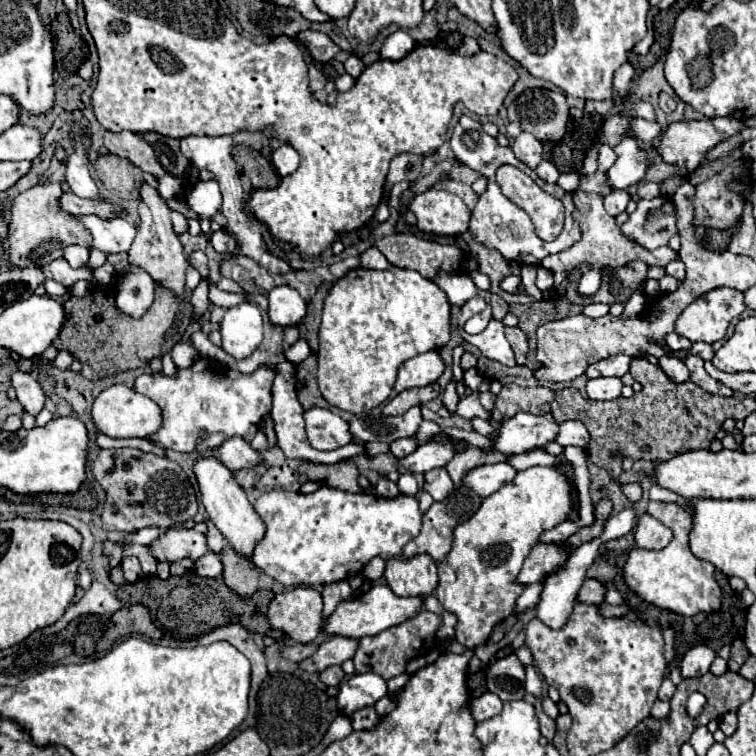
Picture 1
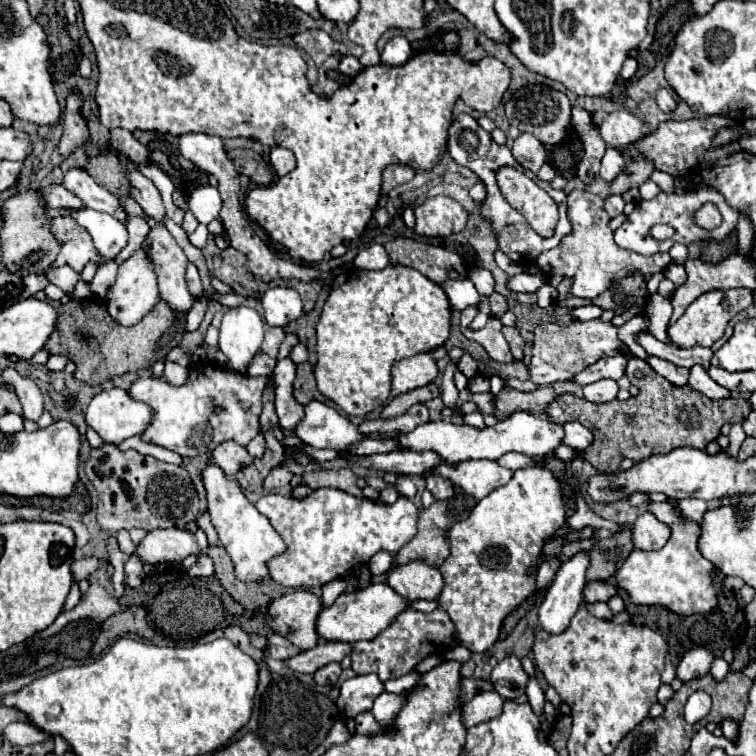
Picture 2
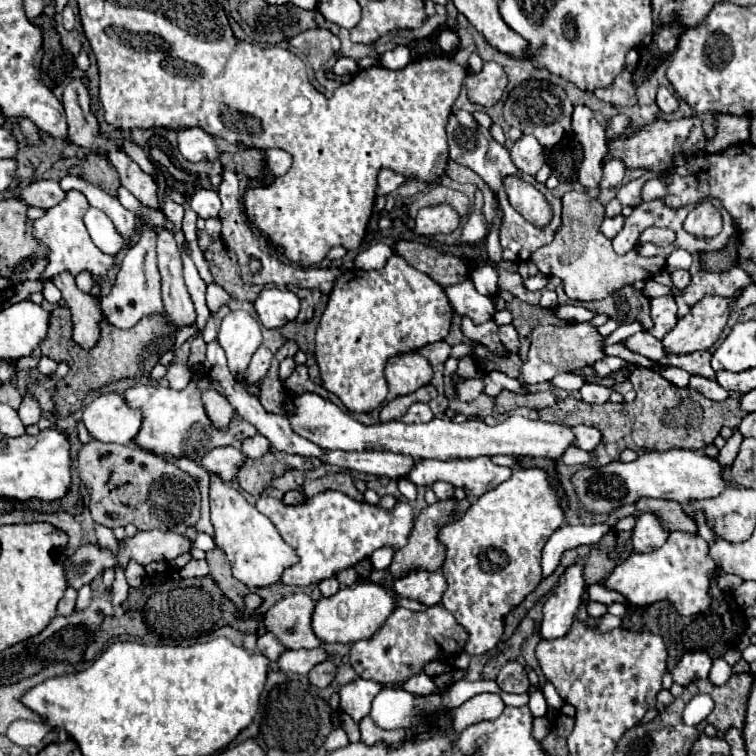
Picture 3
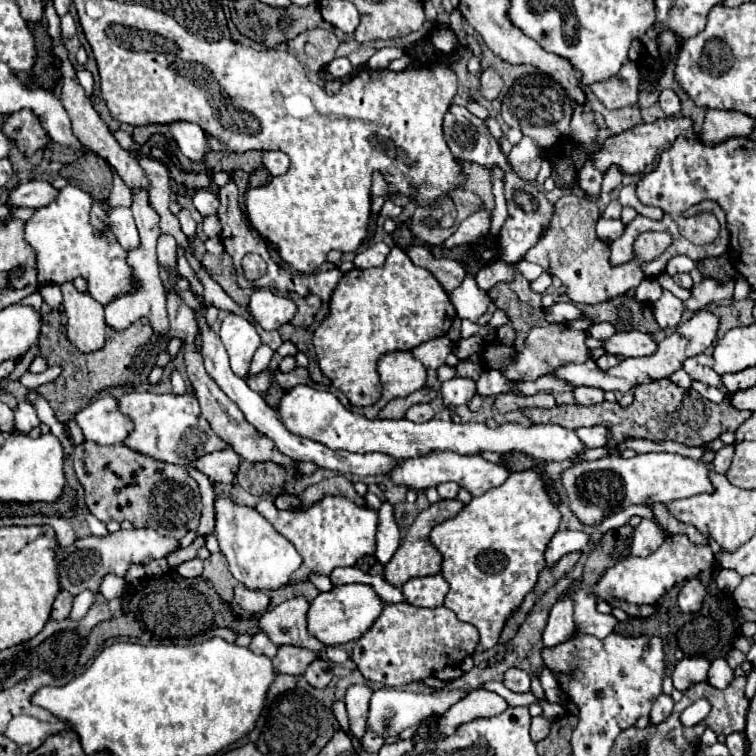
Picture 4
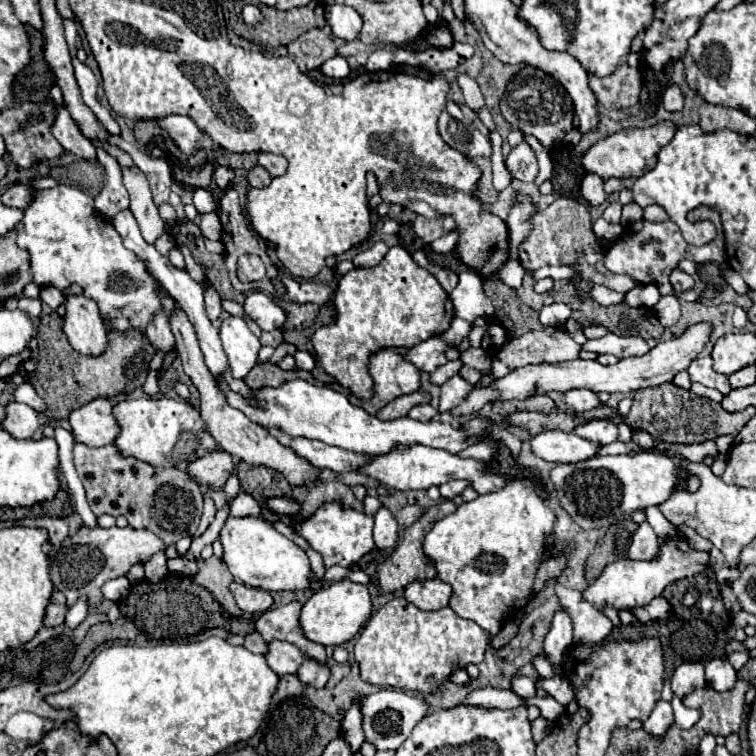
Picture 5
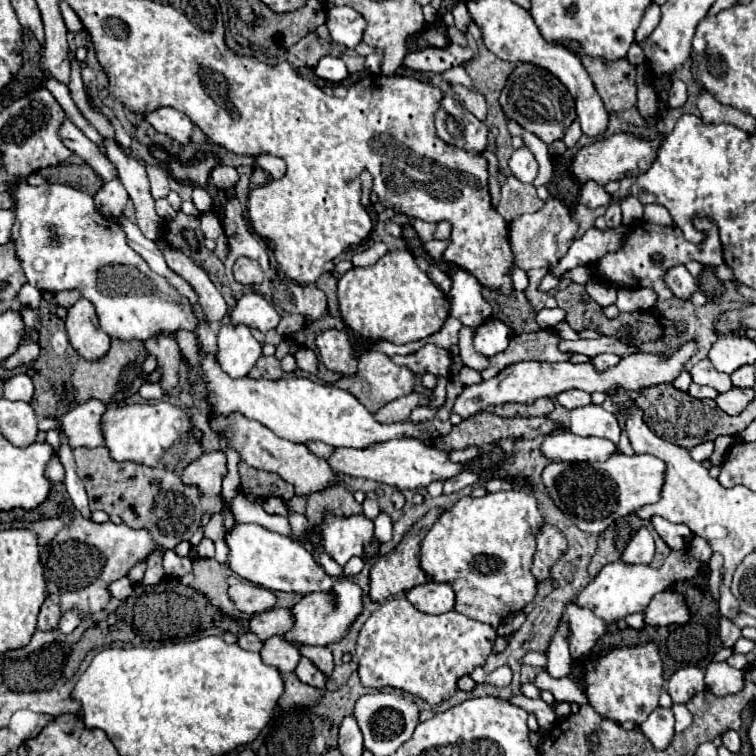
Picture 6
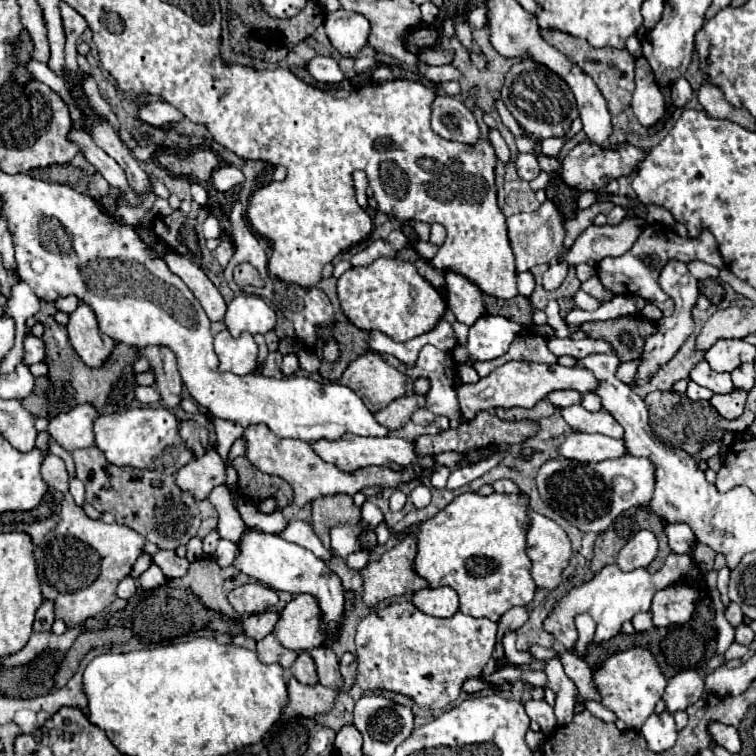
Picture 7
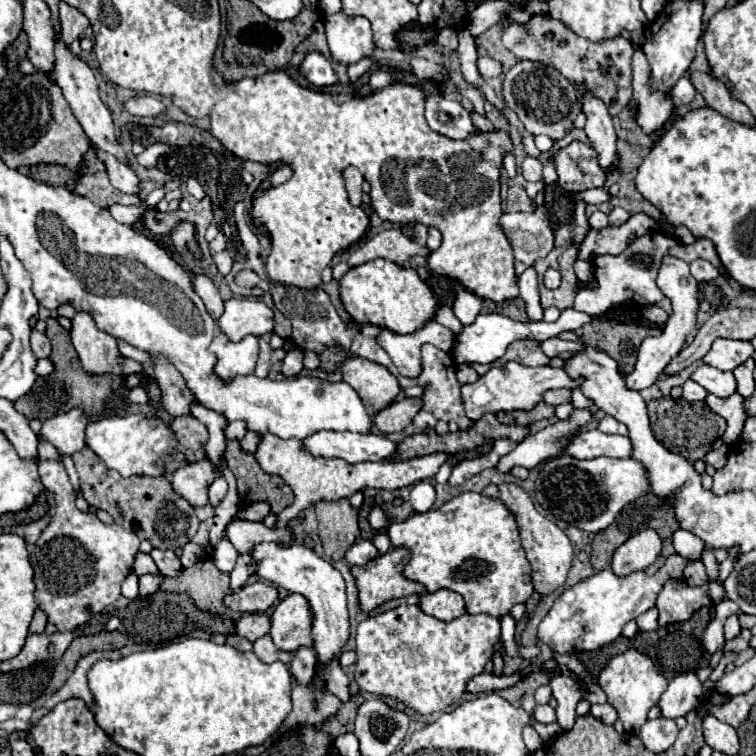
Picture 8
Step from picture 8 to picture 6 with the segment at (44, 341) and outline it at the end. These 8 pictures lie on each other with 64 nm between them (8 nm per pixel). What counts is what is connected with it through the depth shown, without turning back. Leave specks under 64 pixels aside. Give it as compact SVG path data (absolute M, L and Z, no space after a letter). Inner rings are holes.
M24 340L24 342L20 344L18 352L12 354L10 358L6 358L2 366L8 368L8 370L12 370L12 368L16 368L16 366L30 366L30 364L34 364L34 360L38 358L38 354L40 354L38 344L32 342L32 340Z

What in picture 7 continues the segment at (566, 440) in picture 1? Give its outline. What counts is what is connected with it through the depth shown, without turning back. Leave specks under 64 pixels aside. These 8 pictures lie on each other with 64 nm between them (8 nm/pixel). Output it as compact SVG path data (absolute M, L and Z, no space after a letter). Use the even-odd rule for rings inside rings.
M570 406L570 408L562 408L560 410L562 418L580 432L598 432L598 434L606 434L612 438L622 438L624 436L624 428L606 412L588 412L582 406Z

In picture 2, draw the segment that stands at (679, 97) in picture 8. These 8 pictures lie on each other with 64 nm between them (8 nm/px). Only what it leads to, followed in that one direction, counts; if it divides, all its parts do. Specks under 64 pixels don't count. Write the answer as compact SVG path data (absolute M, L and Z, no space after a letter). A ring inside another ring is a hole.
M660 88L660 90L658 90L656 102L658 102L660 110L662 110L662 112L666 112L666 114L674 112L674 108L676 108L676 100L674 100L674 96L672 96L666 88Z

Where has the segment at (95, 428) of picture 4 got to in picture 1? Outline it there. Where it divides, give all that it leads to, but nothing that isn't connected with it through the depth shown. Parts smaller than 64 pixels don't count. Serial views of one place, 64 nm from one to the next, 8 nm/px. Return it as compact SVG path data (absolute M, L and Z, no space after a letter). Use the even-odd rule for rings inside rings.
M116 384L102 390L98 398L92 402L90 414L92 414L94 426L110 438L134 438L134 436L146 438L152 432L156 432L162 424L160 408L148 396L142 396L124 384Z

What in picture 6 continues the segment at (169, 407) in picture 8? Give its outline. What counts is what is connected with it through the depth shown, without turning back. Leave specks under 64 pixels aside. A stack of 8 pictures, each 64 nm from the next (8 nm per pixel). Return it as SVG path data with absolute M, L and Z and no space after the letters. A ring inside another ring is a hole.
M160 336L156 340L150 340L146 350L158 360L158 368L162 370L160 386L164 394L172 392L178 386L178 370L180 370L180 348L174 338Z

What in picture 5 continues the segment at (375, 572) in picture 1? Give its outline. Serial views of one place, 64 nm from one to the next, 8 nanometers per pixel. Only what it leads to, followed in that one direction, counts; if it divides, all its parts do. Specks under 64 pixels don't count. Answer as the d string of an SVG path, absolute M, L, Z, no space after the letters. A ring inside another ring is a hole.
M380 508L374 516L374 542L378 550L394 548L398 542L398 522L388 508Z

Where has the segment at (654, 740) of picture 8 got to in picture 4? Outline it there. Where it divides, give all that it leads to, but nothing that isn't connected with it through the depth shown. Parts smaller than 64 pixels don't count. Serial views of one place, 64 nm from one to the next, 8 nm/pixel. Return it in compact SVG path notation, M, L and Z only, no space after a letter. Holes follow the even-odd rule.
M660 694L652 706L652 712L650 712L650 726L662 724L662 720L666 720L666 716L670 716L672 710L674 710L672 698L666 694Z

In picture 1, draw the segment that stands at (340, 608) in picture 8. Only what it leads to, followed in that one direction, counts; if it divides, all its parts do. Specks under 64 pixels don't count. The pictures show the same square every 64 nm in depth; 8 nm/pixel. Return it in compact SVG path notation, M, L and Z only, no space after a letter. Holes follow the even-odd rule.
M202 458L202 460L198 460L196 466L194 466L194 472L196 472L198 484L200 484L202 502L206 506L206 512L208 512L210 520L222 532L224 540L234 548L234 552L238 556L252 560L252 554L254 554L256 544L266 534L266 524L256 514L254 506L248 502L242 486L234 480L232 472L224 464L220 464L216 458Z

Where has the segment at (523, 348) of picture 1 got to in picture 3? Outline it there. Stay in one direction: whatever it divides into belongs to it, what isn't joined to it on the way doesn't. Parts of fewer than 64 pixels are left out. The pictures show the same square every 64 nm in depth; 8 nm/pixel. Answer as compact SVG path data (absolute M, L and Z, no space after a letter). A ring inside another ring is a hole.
M512 324L500 326L500 328L498 328L498 336L500 336L502 344L504 344L510 352L518 352L518 332L514 330Z

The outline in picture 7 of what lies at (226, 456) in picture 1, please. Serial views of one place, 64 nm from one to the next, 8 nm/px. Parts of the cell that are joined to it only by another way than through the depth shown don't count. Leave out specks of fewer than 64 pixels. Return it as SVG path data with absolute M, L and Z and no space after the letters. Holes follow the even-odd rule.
M208 450L204 456L194 458L176 472L176 484L184 492L190 492L196 500L208 498L214 486L224 484L226 468L216 450Z

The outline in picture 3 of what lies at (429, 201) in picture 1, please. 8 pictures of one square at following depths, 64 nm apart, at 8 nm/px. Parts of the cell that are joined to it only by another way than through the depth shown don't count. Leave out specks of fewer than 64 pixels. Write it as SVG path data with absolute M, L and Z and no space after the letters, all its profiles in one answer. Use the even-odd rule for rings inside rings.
M428 206L418 212L416 218L416 234L432 236L432 234L450 234L460 226L460 216L452 206Z

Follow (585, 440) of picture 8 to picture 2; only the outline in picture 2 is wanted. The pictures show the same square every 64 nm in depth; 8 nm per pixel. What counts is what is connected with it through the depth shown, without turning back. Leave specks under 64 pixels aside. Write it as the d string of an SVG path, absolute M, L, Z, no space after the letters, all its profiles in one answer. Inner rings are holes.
M318 400L304 406L304 418L296 424L296 434L312 448L332 450L346 450L366 438L346 416ZM514 412L512 416L500 420L496 426L486 426L486 428L474 428L468 424L452 424L448 420L438 420L438 422L426 422L414 428L412 432L404 434L400 432L396 438L398 446L404 450L414 450L414 452L426 452L432 450L436 452L444 462L462 462L462 460L498 460L506 452L518 452L526 456L546 456L554 454L554 450L562 444L564 428L560 424L554 424L546 418L532 416L528 412Z

